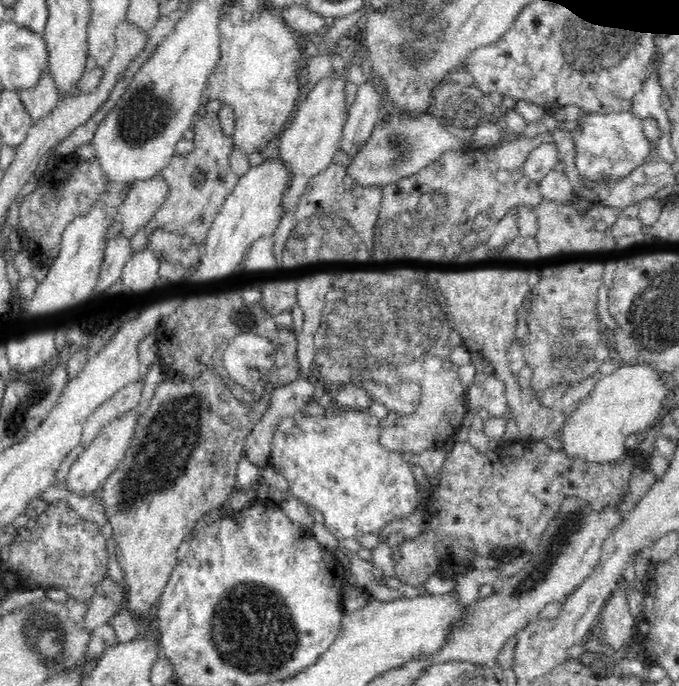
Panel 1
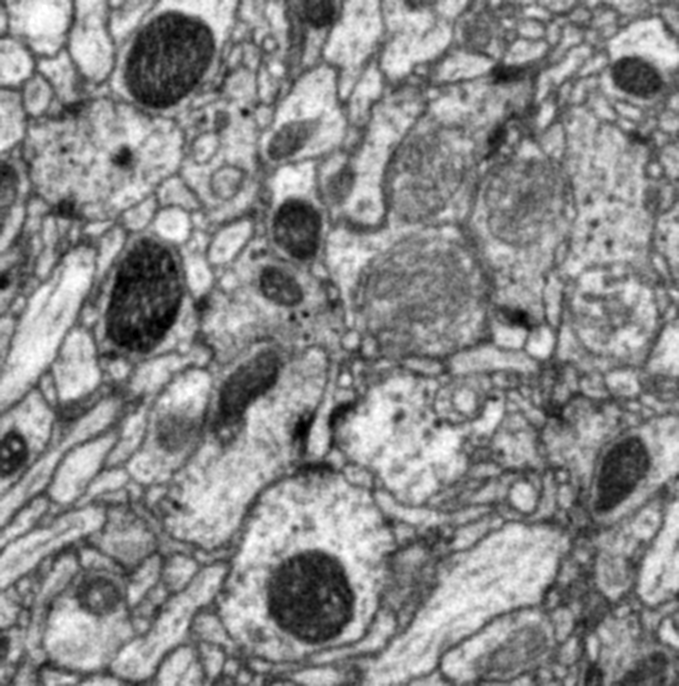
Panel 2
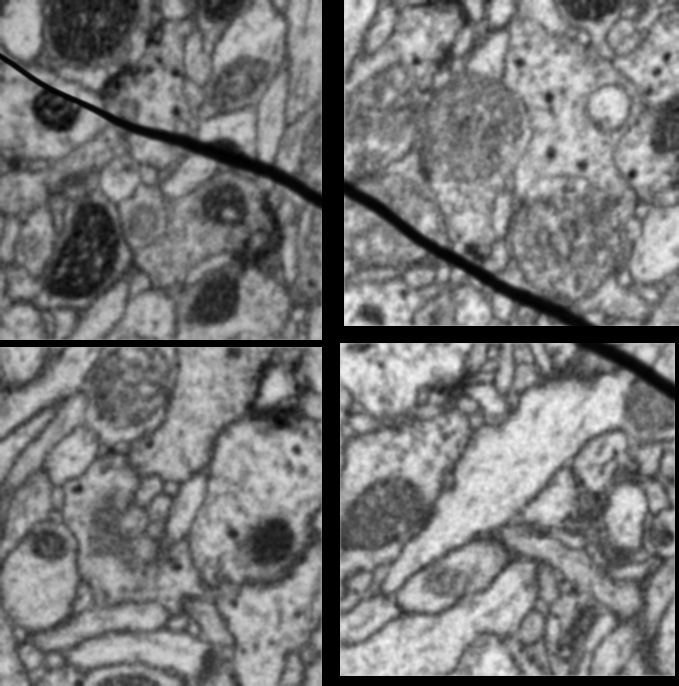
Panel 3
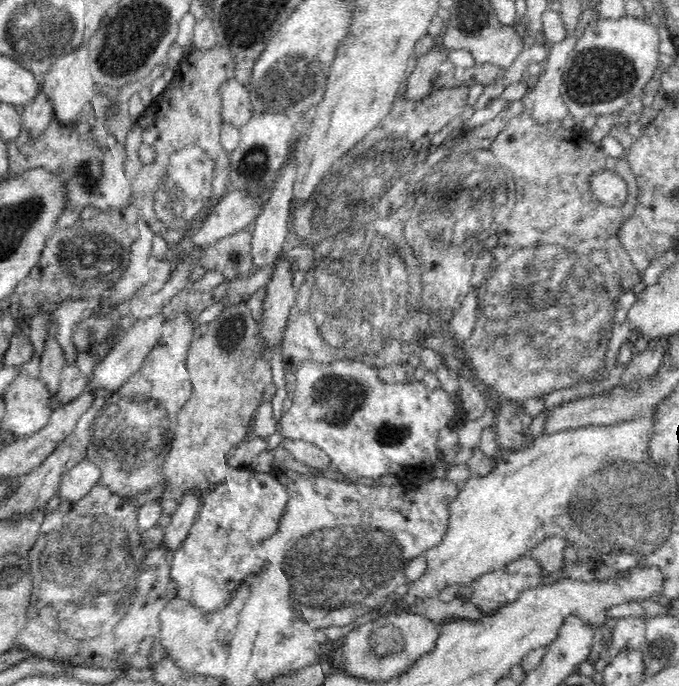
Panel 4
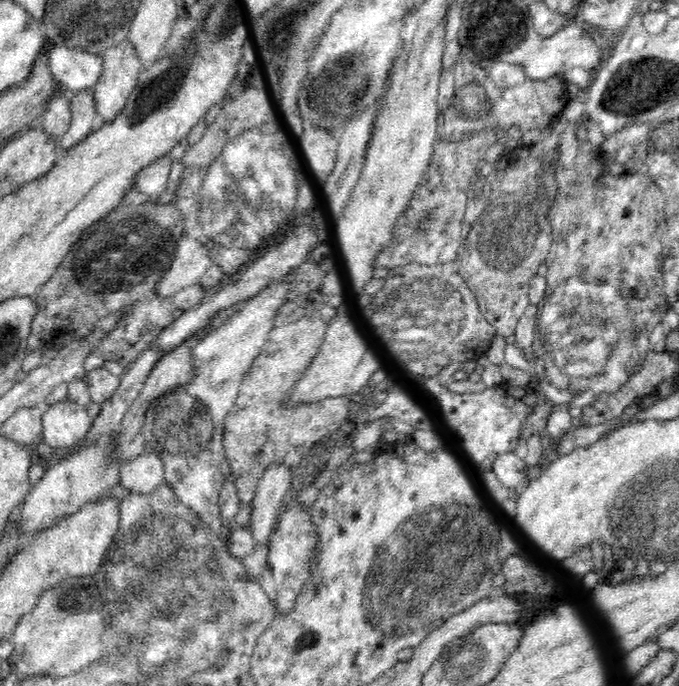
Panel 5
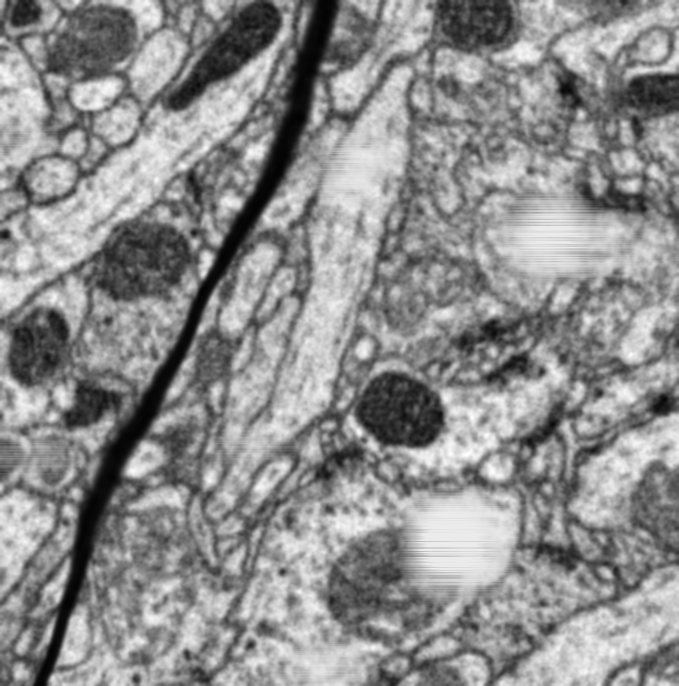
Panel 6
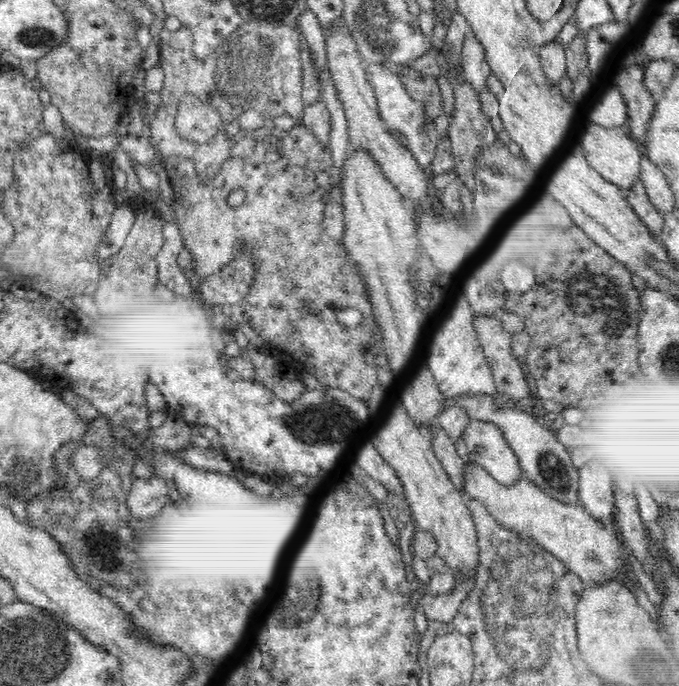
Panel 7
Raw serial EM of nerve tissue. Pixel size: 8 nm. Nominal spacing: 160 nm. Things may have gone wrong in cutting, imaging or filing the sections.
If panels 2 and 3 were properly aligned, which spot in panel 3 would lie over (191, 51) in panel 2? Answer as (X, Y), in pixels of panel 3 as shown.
(112, 6)

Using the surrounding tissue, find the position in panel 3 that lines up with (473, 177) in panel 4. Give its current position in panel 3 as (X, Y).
(479, 113)

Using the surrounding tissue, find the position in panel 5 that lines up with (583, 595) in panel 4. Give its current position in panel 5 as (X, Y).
(617, 608)

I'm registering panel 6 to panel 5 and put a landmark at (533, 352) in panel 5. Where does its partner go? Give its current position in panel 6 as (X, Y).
(548, 338)

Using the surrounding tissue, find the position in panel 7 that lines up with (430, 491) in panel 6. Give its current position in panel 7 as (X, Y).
(290, 490)

